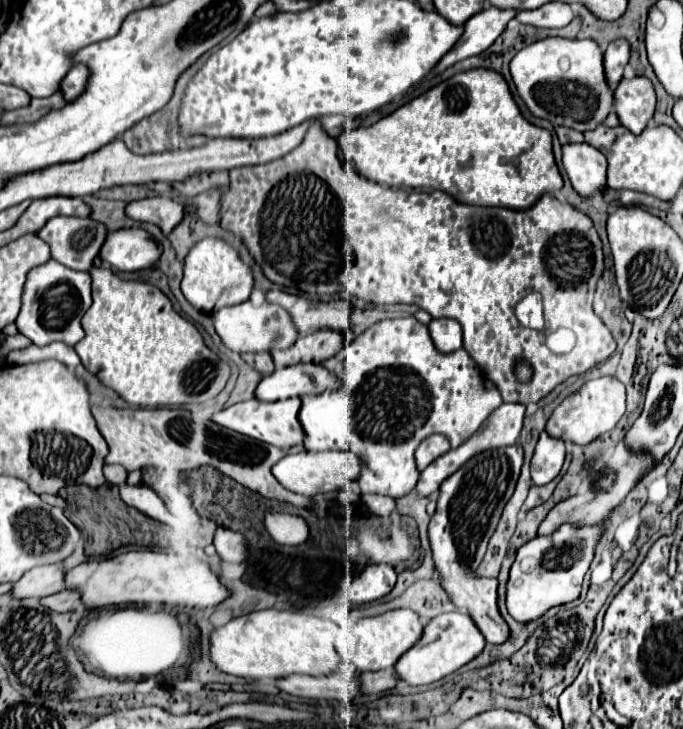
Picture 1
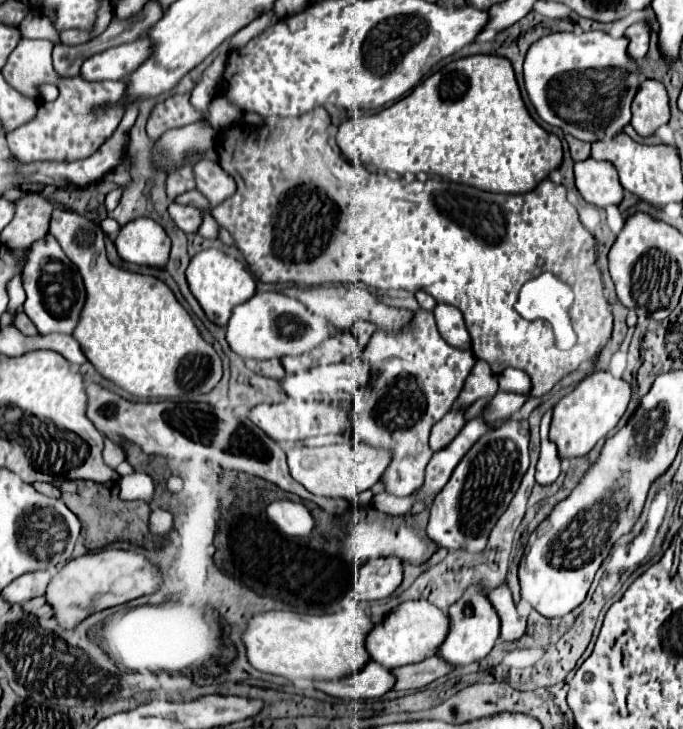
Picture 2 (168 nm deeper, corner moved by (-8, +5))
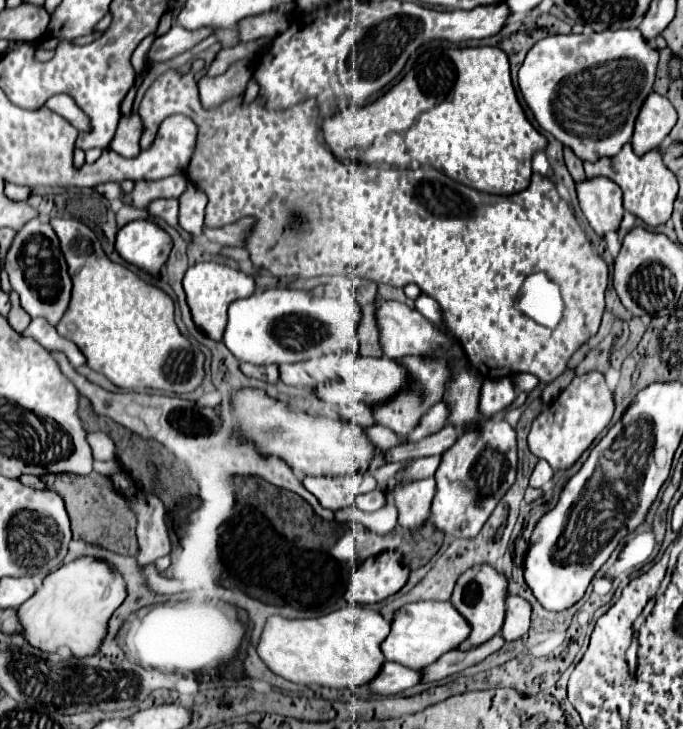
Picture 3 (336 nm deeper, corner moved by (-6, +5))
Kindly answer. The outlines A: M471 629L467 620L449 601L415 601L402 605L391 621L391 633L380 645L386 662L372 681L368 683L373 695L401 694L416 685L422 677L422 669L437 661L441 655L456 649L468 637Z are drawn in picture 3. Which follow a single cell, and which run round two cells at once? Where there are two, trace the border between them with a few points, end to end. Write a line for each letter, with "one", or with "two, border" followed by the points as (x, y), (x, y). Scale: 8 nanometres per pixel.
A: two, border (386, 661), (399, 662), (410, 668), (421, 670)

